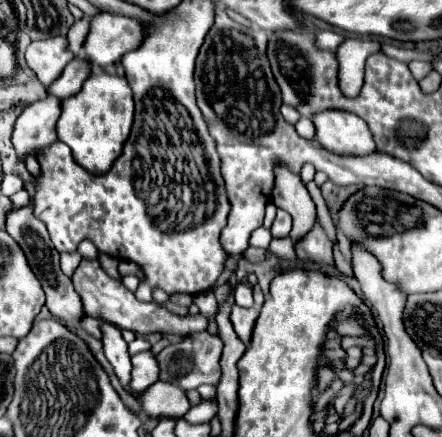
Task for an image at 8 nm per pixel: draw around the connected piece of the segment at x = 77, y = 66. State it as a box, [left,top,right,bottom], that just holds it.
[48,58,92,98]

